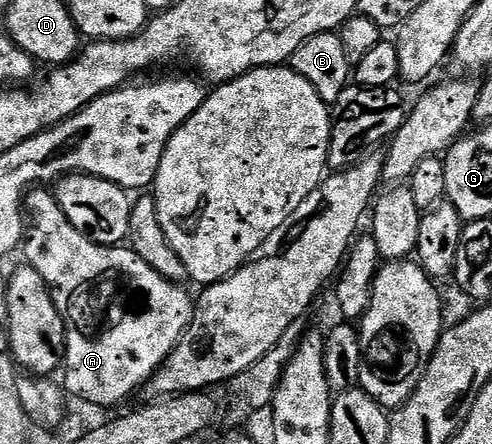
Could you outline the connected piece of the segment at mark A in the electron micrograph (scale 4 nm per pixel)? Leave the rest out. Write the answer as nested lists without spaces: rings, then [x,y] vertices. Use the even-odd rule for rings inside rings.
[[[36,187],[31,190],[27,194],[26,197],[26,221],[27,221],[27,229],[26,229],[26,240],[22,245],[22,253],[25,253],[27,264],[30,264],[34,267],[34,271],[38,271],[38,275],[42,275],[42,279],[46,279],[46,283],[48,284],[48,288],[52,290],[52,298],[54,299],[54,303],[58,307],[58,315],[62,319],[62,323],[64,324],[64,359],[62,362],[62,374],[64,373],[64,379],[62,378],[62,385],[65,390],[71,396],[76,396],[78,400],[85,401],[88,405],[120,405],[123,403],[127,397],[132,397],[138,391],[143,390],[144,386],[148,384],[148,381],[159,371],[160,368],[163,367],[164,361],[168,356],[172,354],[174,351],[174,347],[178,342],[180,342],[180,337],[186,331],[186,327],[192,321],[192,311],[194,308],[194,297],[191,297],[190,294],[184,290],[185,286],[183,284],[177,283],[175,281],[171,281],[170,279],[166,279],[162,275],[158,275],[158,271],[154,271],[154,267],[150,267],[150,263],[146,263],[146,259],[142,259],[139,257],[136,252],[131,247],[121,247],[120,245],[99,245],[97,241],[92,241],[88,238],[85,233],[82,231],[78,231],[78,227],[74,227],[74,223],[70,223],[70,219],[66,219],[66,211],[62,211],[62,207],[56,201],[55,192],[49,191],[44,187]]]

